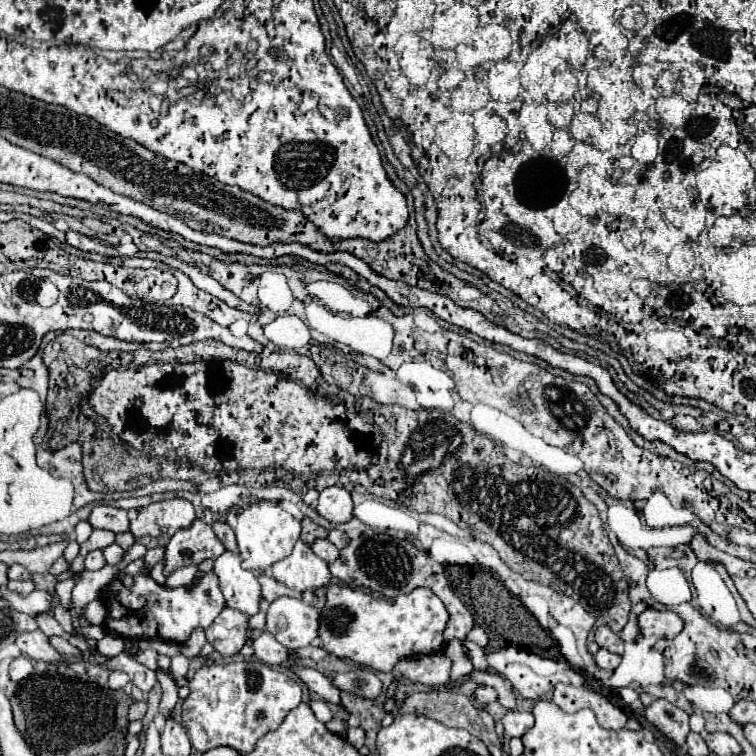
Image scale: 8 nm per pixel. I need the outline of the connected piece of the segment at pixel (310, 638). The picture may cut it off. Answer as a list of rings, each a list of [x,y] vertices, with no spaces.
[[[288,596],[274,600],[266,614],[266,630],[288,650],[310,646],[318,638],[318,622],[316,608]]]

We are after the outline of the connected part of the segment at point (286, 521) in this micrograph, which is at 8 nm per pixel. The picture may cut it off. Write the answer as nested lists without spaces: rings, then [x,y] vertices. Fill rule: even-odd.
[[[258,502],[238,514],[238,524],[234,532],[242,566],[246,566],[246,570],[266,570],[274,562],[286,558],[294,544],[300,540],[300,520],[282,510],[276,502]]]

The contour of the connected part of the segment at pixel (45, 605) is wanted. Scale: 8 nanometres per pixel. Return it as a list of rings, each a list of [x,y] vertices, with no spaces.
[[[6,590],[4,600],[12,608],[16,608],[18,612],[24,612],[24,614],[30,614],[30,616],[38,616],[42,612],[50,612],[50,608],[52,608],[52,594],[46,592],[46,590],[34,590],[28,596],[22,596],[22,594]]]

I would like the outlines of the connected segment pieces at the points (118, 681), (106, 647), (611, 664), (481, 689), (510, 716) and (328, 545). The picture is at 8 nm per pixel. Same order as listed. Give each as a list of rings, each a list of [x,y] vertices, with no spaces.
[[[110,672],[110,680],[108,680],[108,686],[112,688],[112,690],[120,690],[120,688],[124,688],[126,684],[130,682],[130,678],[128,678],[128,674],[126,672]]]
[[[106,634],[102,638],[102,654],[106,656],[116,656],[124,650],[124,640],[118,638],[118,636],[112,636],[112,634]]]
[[[604,648],[598,650],[598,654],[594,656],[594,660],[596,660],[596,664],[598,664],[600,668],[604,668],[604,670],[616,670],[618,664],[620,664],[620,656],[618,656],[618,654],[612,654],[612,652],[604,650]]]
[[[478,686],[478,688],[476,688],[476,700],[478,700],[478,702],[490,704],[490,702],[494,702],[496,698],[498,698],[498,694],[496,694],[494,688],[490,688],[490,686]]]
[[[508,712],[502,718],[502,724],[506,730],[506,738],[524,736],[526,730],[530,730],[534,726],[534,716],[532,716],[532,712]]]
[[[316,540],[316,542],[312,544],[312,550],[314,550],[316,556],[320,556],[322,560],[326,560],[328,564],[334,562],[334,560],[340,556],[338,548],[336,548],[330,540]]]

